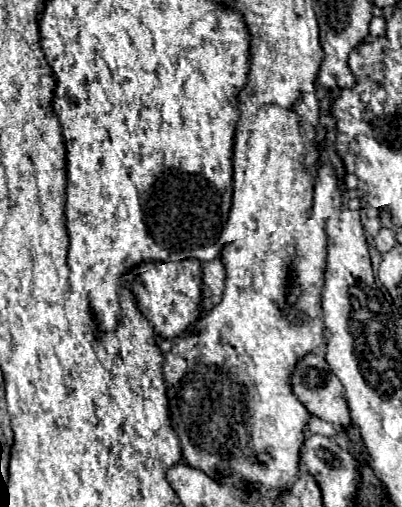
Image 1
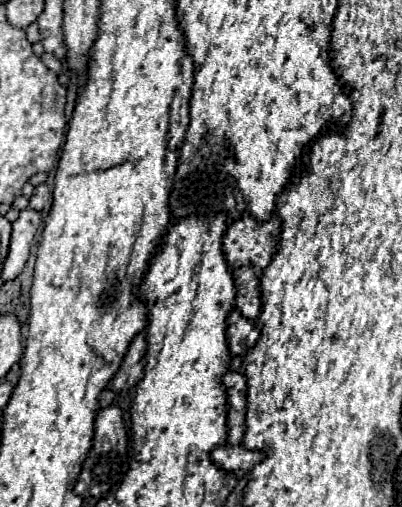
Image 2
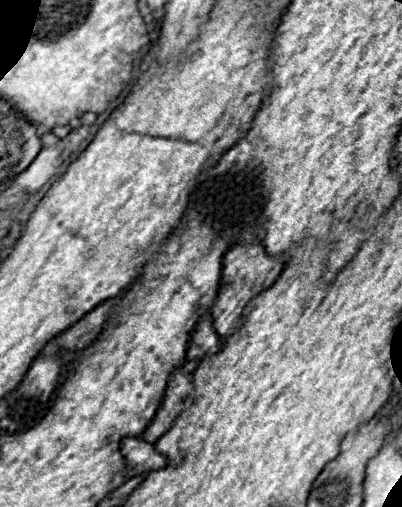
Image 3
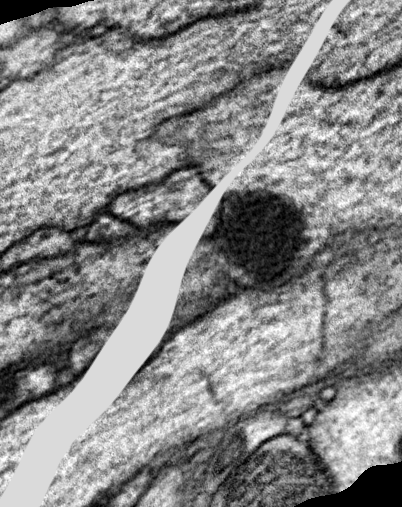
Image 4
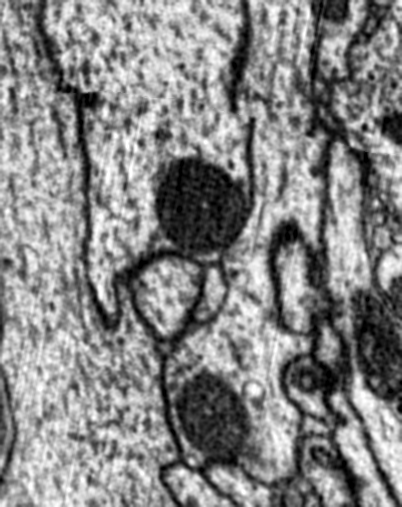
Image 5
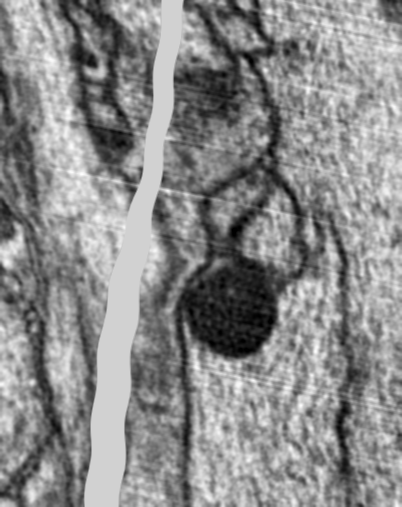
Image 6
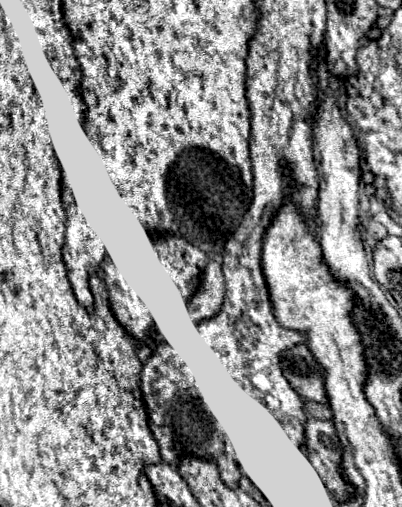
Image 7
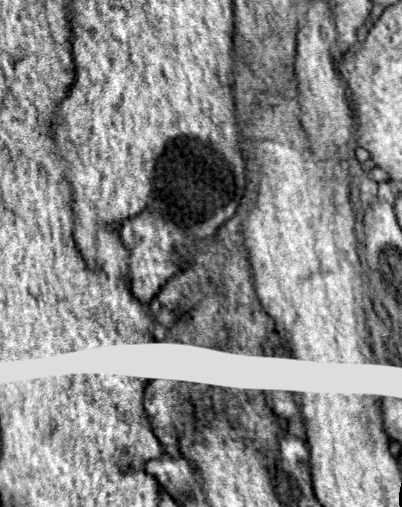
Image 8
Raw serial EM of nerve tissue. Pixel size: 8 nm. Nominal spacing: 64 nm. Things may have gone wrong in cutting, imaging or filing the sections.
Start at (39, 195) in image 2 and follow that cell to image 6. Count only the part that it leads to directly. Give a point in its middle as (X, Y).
(29, 282)

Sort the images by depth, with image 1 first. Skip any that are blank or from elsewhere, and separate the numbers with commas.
1, 5, 7, 6, 8, 4, 3, 2

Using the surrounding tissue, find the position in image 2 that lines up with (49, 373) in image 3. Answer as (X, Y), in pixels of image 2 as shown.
(115, 426)

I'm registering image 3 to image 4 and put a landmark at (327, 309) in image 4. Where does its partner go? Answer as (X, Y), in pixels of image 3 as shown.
(172, 135)

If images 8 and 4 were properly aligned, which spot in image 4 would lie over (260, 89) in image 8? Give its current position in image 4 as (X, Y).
(379, 275)

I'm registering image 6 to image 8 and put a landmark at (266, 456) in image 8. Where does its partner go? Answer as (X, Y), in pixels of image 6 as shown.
(126, 64)

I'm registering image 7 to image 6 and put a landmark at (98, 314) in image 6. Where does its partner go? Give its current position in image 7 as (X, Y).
(298, 189)

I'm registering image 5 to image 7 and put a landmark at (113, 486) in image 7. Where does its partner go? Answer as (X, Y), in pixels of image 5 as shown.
(130, 483)

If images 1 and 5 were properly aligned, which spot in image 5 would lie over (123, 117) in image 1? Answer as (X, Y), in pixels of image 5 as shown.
(140, 115)

